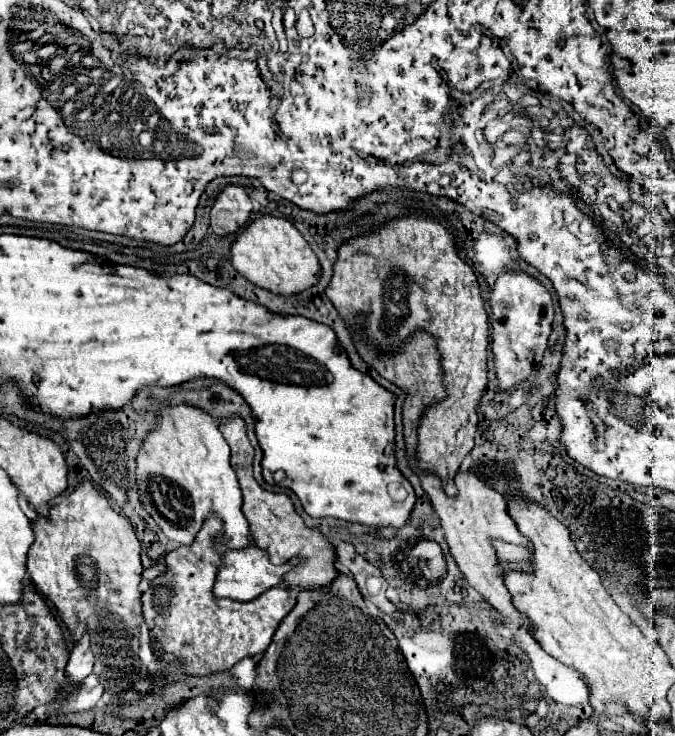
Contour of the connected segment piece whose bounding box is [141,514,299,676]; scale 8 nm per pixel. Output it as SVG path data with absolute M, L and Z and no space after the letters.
M217 514L207 516L201 530L197 532L193 544L179 546L173 552L169 552L165 556L165 564L167 564L165 574L155 578L151 582L151 590L143 592L143 596L141 596L143 618L151 630L153 642L157 642L155 650L161 648L163 652L175 654L175 658L185 664L187 674L193 674L193 676L205 676L205 674L213 674L219 670L229 670L239 660L265 652L267 646L271 644L271 638L275 636L281 620L293 610L295 598L299 592L299 588L276 586L269 588L267 592L263 592L261 596L257 596L255 600L249 600L249 602L237 602L237 600L213 596L213 584L215 584L217 568L219 568L219 562L223 556L223 552L219 550L221 546L215 542L221 532L223 532L223 524L221 524L219 516Z

